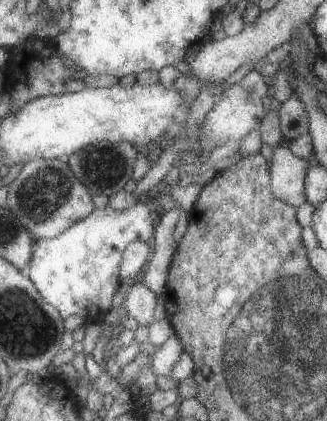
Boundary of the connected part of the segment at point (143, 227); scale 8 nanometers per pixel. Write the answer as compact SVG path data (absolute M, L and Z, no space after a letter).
M139 201L125 211L115 211L109 205L93 209L61 235L49 241L35 241L29 265L23 273L35 285L37 293L57 309L63 321L77 313L81 321L97 323L113 307L111 297L121 281L119 263L125 247L133 241L151 243L155 223L155 215Z

